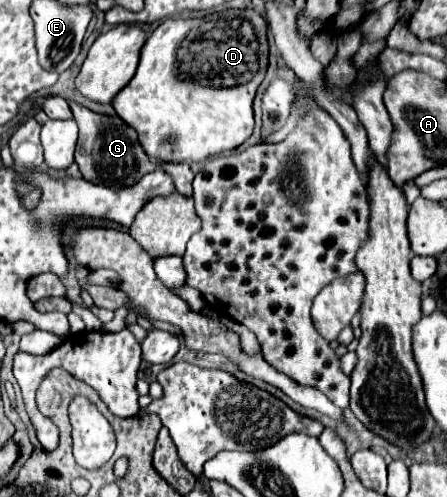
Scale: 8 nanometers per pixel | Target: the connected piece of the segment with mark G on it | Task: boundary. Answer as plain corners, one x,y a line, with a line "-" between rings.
69,102
71,112
75,114
75,122
79,124
79,142
75,150
75,162
85,180
93,184
103,184
109,188
123,188
133,186
145,174
153,172
157,164
147,158
143,146
139,146
139,136
131,126
127,126
117,114
105,116
97,114
77,102

